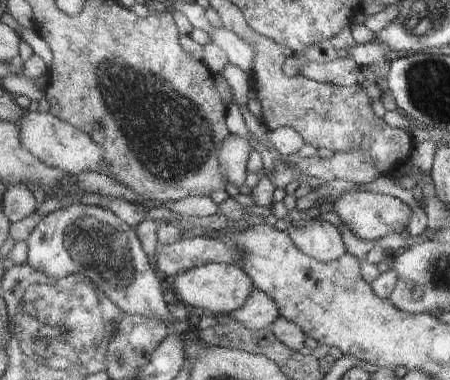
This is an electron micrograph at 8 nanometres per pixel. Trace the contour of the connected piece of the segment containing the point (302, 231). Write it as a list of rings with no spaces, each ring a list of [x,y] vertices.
[[[319,219],[303,227],[289,226],[286,232],[294,242],[305,253],[322,262],[337,261],[349,253],[342,232],[328,221]]]

